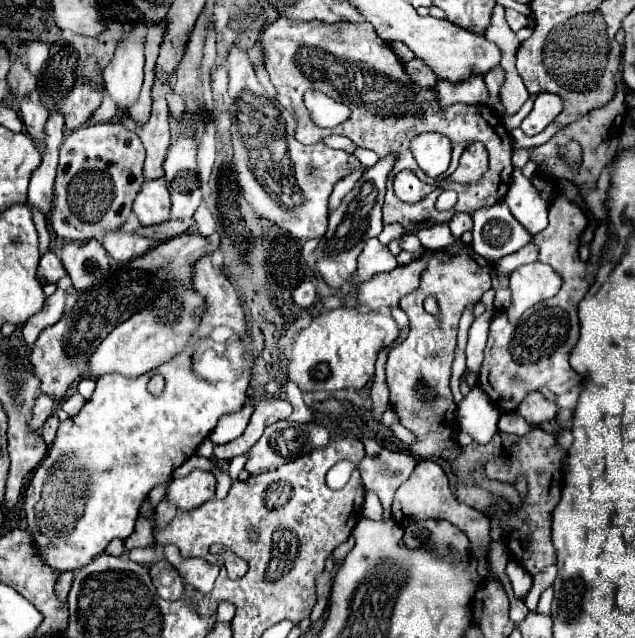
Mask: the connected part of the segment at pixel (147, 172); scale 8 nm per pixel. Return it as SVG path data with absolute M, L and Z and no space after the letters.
M156 98L152 102L152 114L146 124L136 124L136 134L146 148L144 162L144 178L160 178L164 176L164 160L170 148L170 132L168 132L168 104L164 98Z

